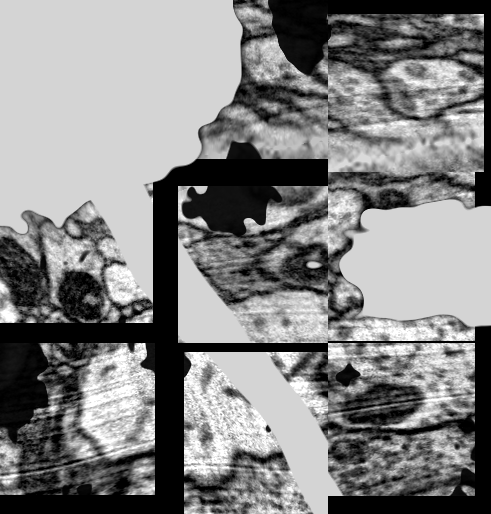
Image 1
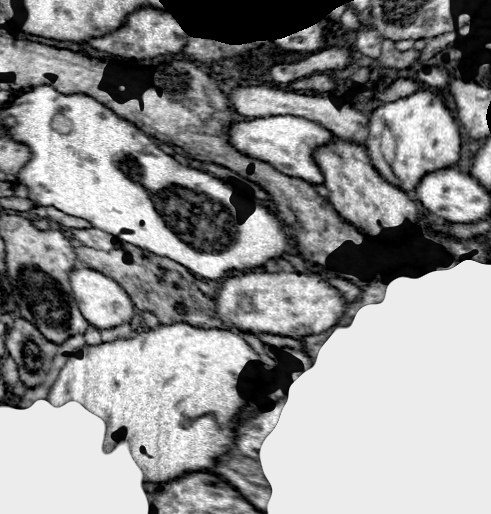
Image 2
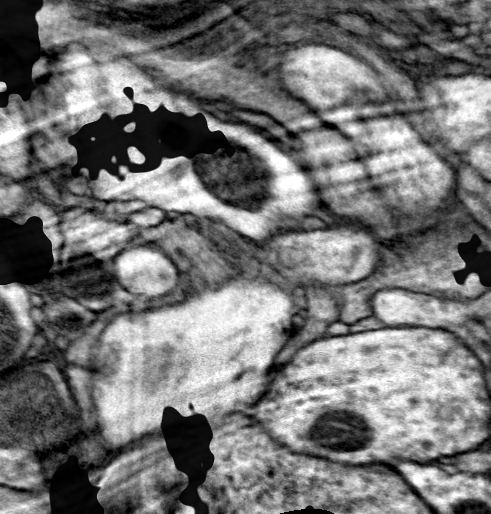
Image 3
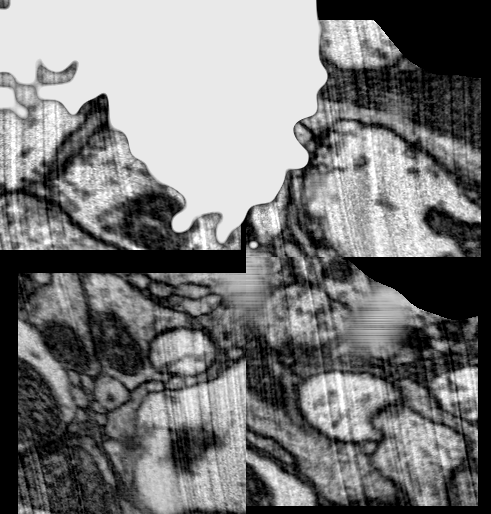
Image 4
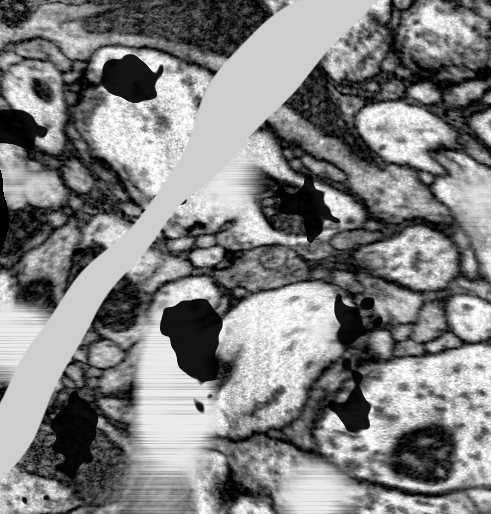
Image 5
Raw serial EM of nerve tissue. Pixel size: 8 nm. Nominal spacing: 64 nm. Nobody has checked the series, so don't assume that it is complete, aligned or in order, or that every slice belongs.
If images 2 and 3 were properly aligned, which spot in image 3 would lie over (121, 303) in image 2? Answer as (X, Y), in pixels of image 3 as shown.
(168, 275)

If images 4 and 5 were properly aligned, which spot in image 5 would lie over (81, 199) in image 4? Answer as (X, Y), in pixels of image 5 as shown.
(337, 446)

